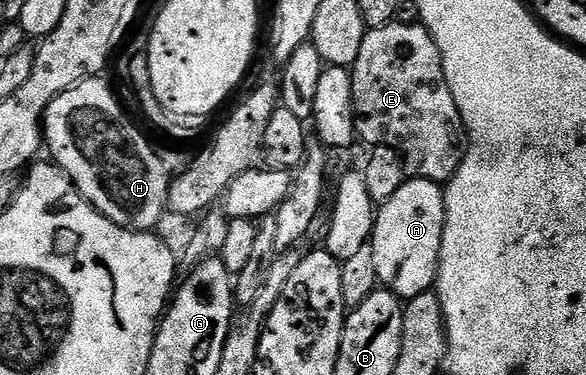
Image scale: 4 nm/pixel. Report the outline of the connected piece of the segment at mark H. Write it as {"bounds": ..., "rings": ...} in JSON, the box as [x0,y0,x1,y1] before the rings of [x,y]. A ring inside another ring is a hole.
{"bounds":[43,79,169,231],"rings":[[[103,79],[82,81],[69,91],[57,95],[43,114],[45,145],[55,158],[54,164],[66,173],[80,195],[101,215],[126,229],[151,231],[167,209],[169,176],[161,158],[155,154],[147,137],[123,114],[115,93]]]}

